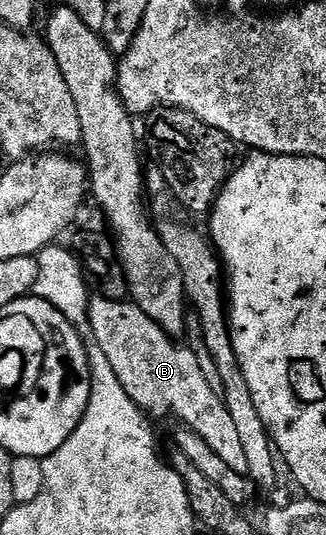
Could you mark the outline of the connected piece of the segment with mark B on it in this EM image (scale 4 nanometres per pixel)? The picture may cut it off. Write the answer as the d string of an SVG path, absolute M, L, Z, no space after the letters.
M97 297L91 298L88 303L88 319L92 324L94 322L94 335L97 347L102 350L104 357L108 357L108 365L112 365L112 373L120 377L120 385L124 385L124 393L134 399L134 403L147 416L166 415L171 411L178 418L179 424L190 427L212 449L216 449L223 461L231 469L236 469L236 473L248 476L247 454L244 453L243 442L240 441L239 434L236 431L235 422L232 421L231 414L226 408L223 396L210 384L210 379L206 376L206 371L202 368L202 363L186 347L181 347L181 342L175 341L171 335L164 333L144 309L137 307L133 301L125 301L118 297Z

